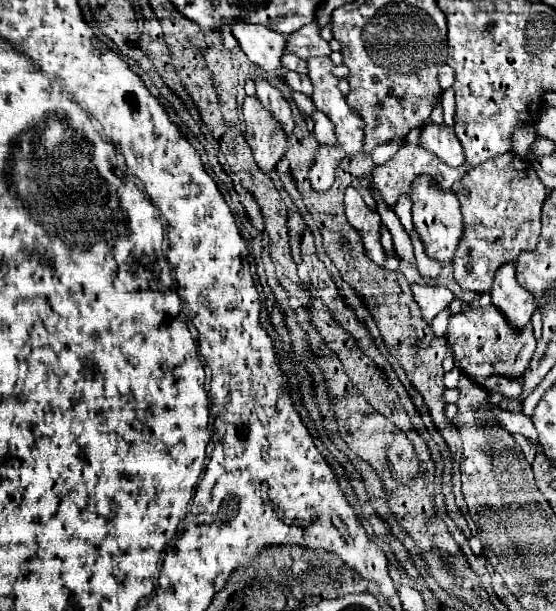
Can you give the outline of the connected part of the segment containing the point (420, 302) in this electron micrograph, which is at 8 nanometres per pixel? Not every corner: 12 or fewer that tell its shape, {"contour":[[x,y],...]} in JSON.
{"contour":[[413,284],[421,318],[431,320],[449,306],[447,288]]}

